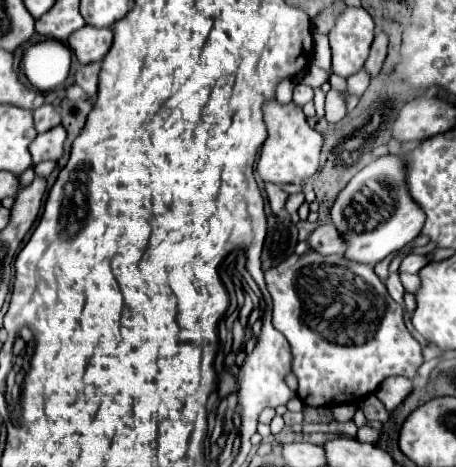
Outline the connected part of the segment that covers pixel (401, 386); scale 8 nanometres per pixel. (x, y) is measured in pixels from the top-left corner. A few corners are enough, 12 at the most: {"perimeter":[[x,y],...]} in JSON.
{"perimeter":[[387,378],[375,396],[393,412],[411,392],[407,378]]}

